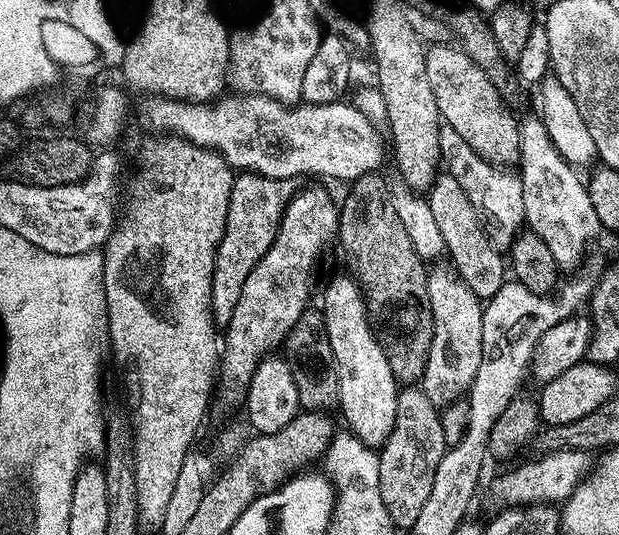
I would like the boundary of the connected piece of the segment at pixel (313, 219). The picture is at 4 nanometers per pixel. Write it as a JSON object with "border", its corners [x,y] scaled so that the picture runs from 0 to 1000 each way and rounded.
{"border":[[[501,348],[467,372],[444,449],[397,514],[384,568],[378,572],[376,593],[365,611],[365,664],[391,692],[397,712],[405,710],[415,680],[444,652],[439,649],[452,634],[452,641],[460,634],[462,619],[499,574],[498,521],[504,516],[504,499],[522,464],[544,447],[551,406],[544,374],[541,378],[520,348]]]}

